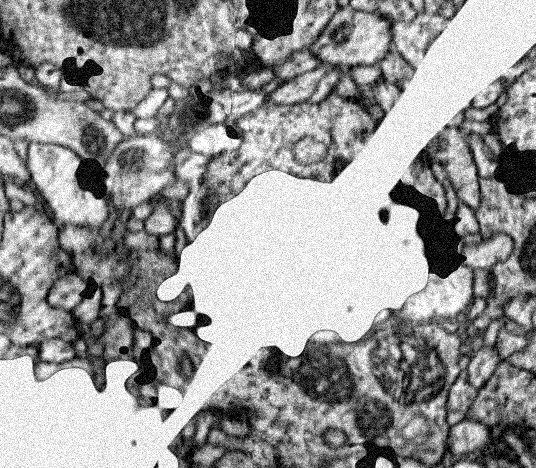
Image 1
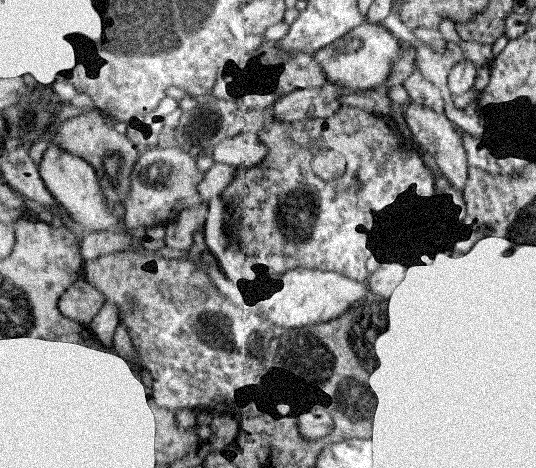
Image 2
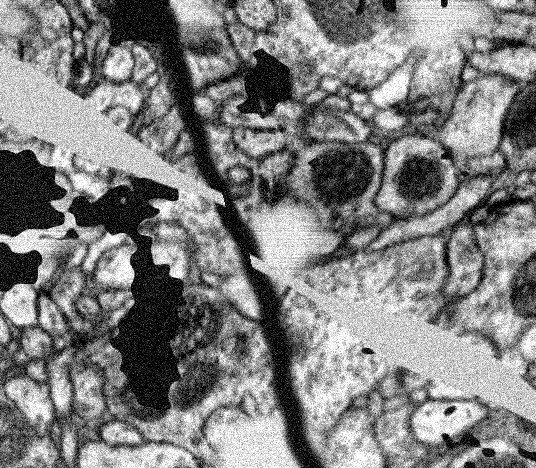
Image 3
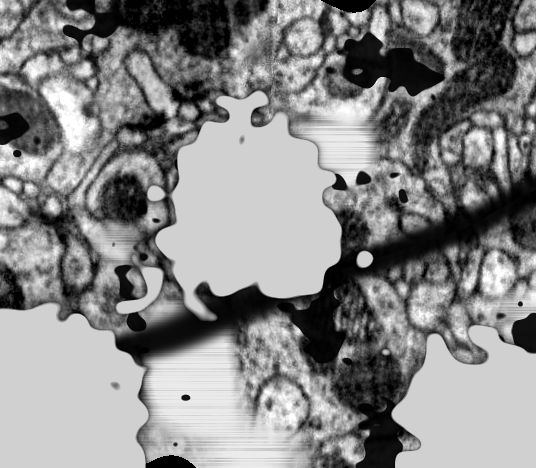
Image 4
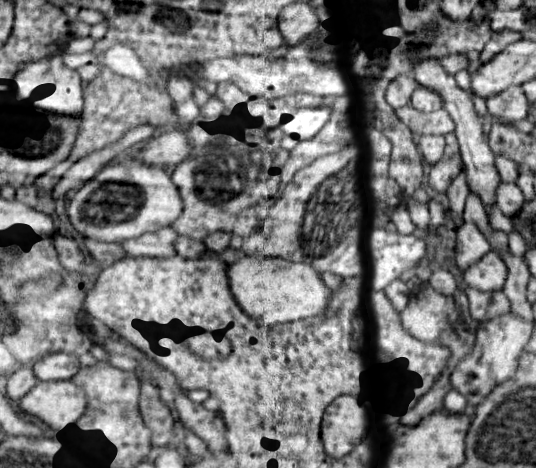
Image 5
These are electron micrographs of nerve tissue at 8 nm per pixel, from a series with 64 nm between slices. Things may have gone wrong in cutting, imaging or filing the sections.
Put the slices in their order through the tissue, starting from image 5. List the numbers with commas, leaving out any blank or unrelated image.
5, 4, 3, 2, 1

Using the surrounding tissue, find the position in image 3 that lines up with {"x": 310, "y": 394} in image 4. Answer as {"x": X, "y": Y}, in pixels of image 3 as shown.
{"x": 203, "y": 415}

